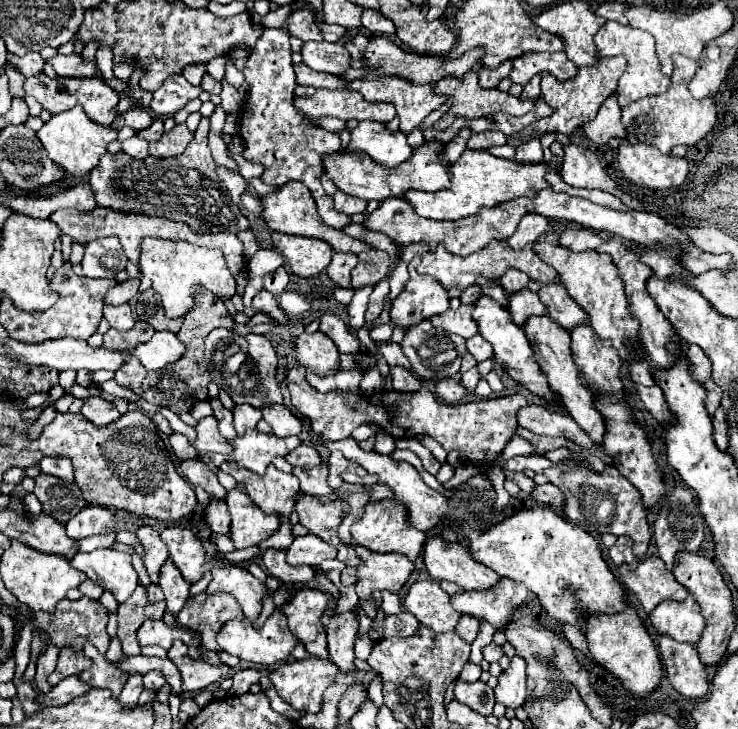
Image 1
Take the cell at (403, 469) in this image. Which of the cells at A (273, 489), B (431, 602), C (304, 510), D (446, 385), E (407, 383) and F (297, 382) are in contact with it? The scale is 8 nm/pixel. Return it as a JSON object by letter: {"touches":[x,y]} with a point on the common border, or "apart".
{"A":"apart","B":"apart","C":"apart","D":"apart","E":"apart","F":{"touches":[336,440]}}

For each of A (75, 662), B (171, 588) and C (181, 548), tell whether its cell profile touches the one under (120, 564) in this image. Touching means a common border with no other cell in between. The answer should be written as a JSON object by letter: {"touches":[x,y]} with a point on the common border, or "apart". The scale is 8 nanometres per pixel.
{"A":"apart","B":"apart","C":"apart"}

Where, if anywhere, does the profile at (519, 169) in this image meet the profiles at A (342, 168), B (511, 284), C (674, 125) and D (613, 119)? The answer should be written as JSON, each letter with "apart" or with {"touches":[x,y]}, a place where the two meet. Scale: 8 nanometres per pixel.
{"A":{"touches":[433,191]},"B":"apart","C":"apart","D":"apart"}

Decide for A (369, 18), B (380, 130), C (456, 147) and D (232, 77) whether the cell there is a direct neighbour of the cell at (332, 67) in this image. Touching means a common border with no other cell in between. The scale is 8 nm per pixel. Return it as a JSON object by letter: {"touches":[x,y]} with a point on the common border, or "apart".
{"A":"apart","B":"apart","C":"apart","D":"apart"}

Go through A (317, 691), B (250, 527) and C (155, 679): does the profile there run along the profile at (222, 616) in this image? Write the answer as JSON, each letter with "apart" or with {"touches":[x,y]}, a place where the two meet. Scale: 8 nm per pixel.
{"A":"apart","B":"apart","C":"apart"}

